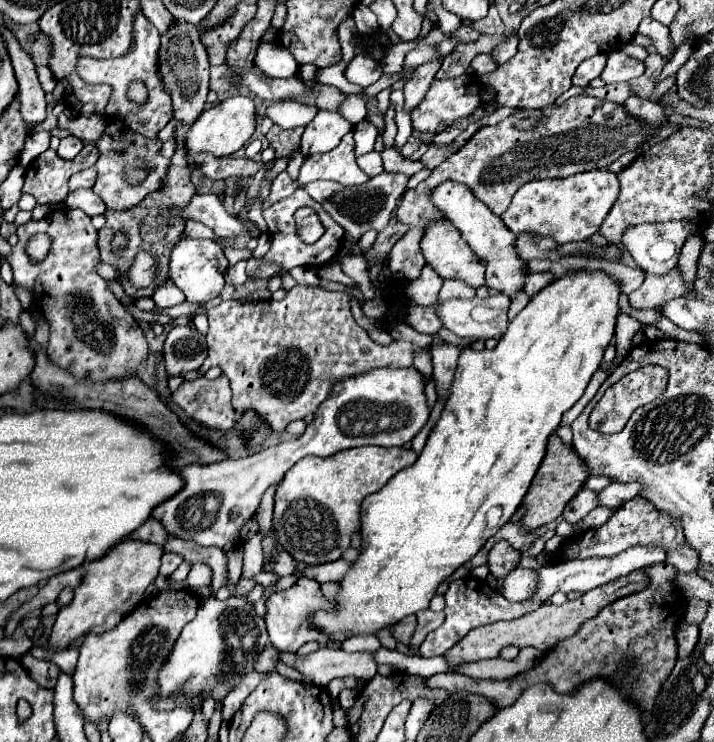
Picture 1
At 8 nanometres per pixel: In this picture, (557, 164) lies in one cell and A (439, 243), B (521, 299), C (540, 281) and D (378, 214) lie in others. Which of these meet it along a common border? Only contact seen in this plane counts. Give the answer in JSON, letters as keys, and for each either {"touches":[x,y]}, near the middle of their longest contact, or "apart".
{"A":{"touches":[431,221]},"B":"apart","C":"apart","D":{"touches":[400,198]}}

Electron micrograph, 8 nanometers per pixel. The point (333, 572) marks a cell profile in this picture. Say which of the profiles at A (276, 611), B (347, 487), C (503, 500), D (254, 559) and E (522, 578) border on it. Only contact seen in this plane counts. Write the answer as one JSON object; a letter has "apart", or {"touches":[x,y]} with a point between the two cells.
{"A":{"touches":[311,578]},"B":{"touches":[324,563]},"C":{"touches":[346,573]},"D":"apart","E":"apart"}

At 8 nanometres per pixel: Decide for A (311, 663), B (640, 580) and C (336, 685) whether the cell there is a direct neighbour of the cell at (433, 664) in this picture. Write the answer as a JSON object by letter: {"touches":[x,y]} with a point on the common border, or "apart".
{"A":{"touches":[375,659]},"B":{"touches":[447,661]},"C":"apart"}

